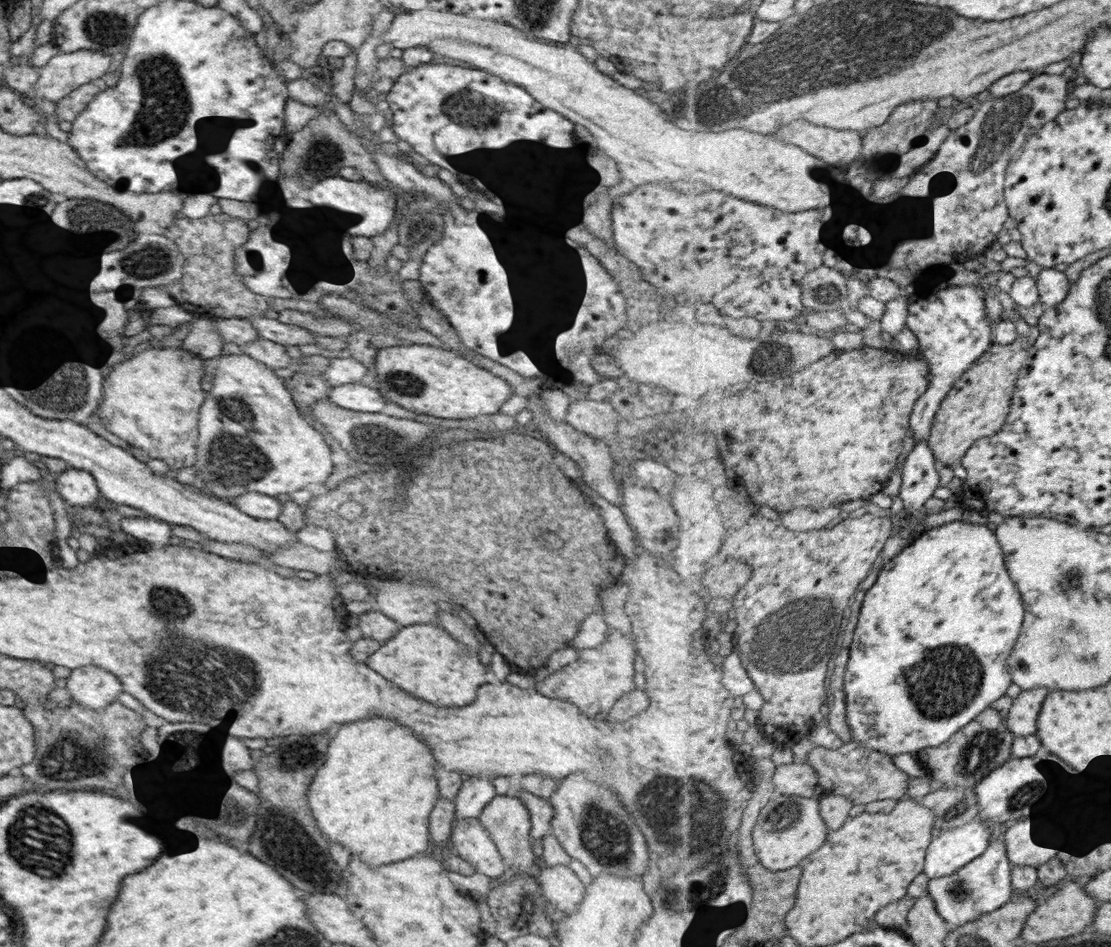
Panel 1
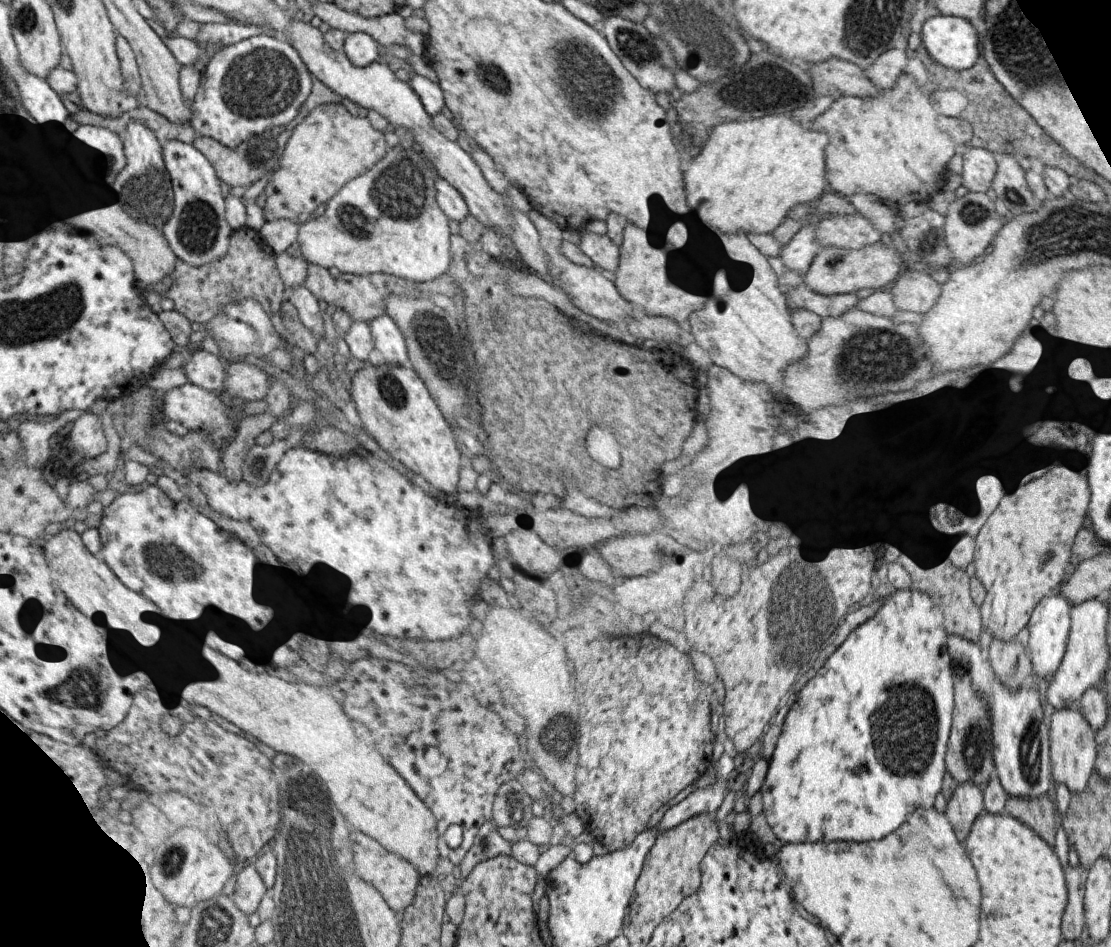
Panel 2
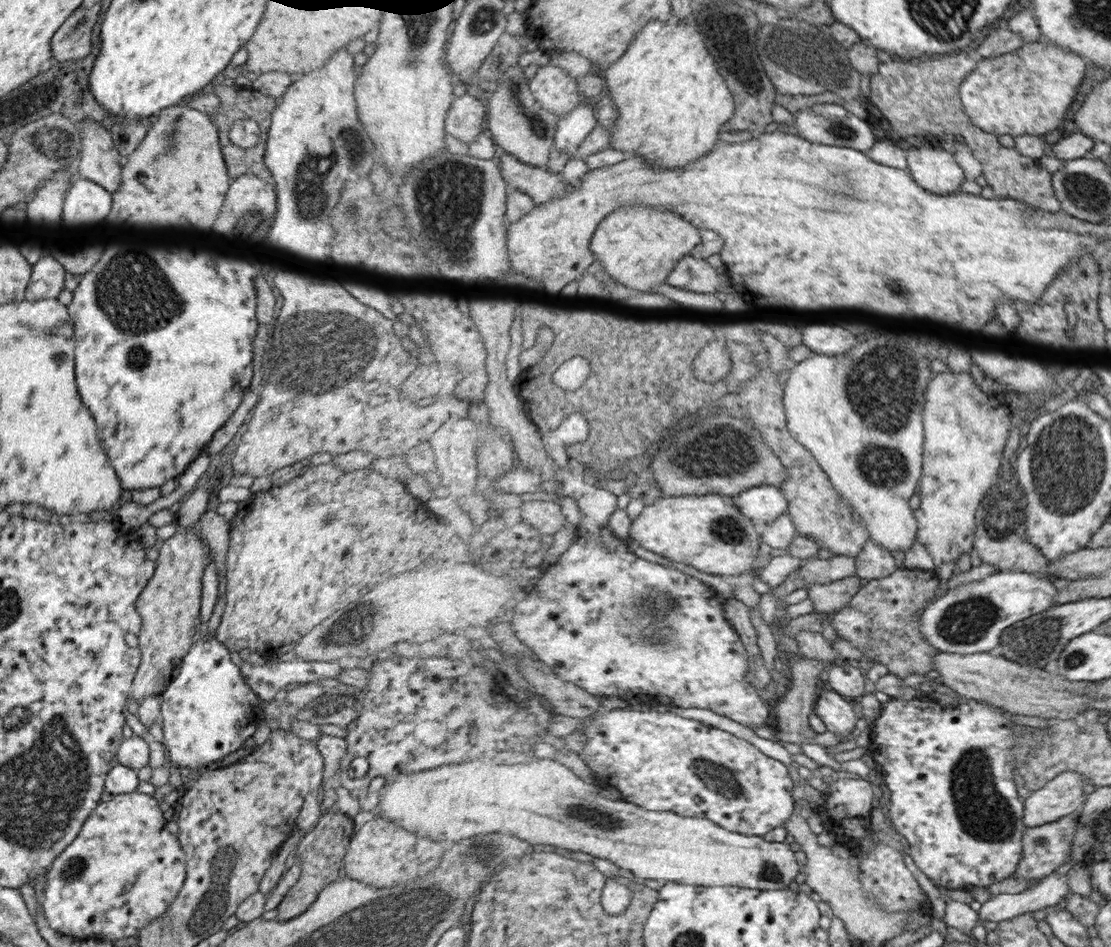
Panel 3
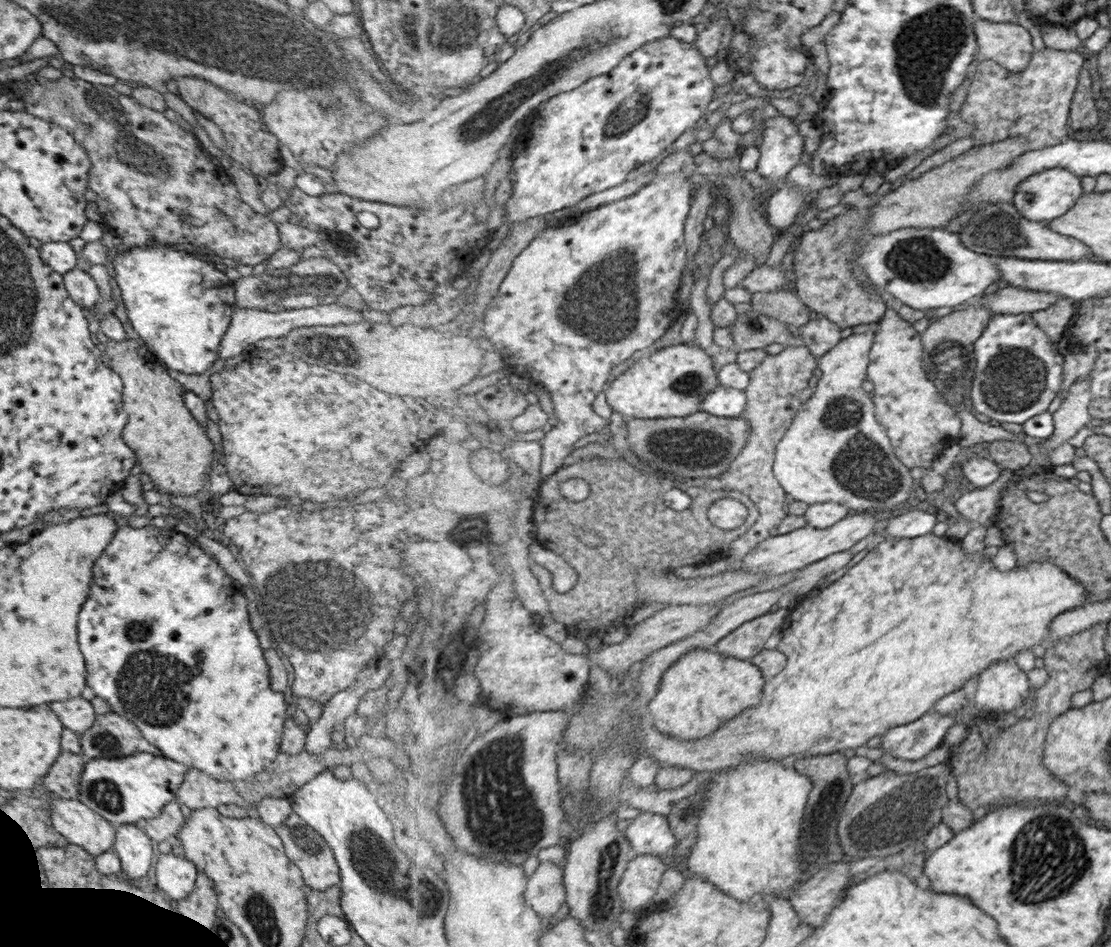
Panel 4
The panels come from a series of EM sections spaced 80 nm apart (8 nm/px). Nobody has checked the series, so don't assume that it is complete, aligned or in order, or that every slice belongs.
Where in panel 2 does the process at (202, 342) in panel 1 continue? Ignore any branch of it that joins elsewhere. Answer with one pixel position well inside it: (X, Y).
(280, 234)

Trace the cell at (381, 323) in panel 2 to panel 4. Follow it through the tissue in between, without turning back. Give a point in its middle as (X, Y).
(727, 402)

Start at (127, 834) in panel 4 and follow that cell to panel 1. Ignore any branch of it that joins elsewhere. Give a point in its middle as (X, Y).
(984, 886)

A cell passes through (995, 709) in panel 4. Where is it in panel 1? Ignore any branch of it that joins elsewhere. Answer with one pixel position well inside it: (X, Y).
(88, 686)

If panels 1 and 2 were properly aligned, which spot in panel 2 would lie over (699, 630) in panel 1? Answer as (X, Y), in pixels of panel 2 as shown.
(752, 534)

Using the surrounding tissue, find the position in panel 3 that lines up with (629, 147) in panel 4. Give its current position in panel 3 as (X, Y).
(704, 746)

